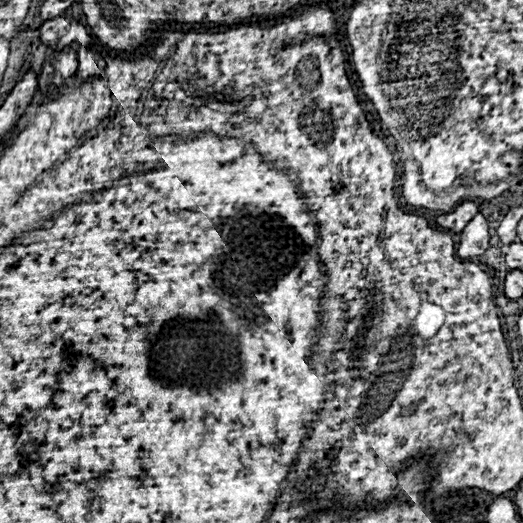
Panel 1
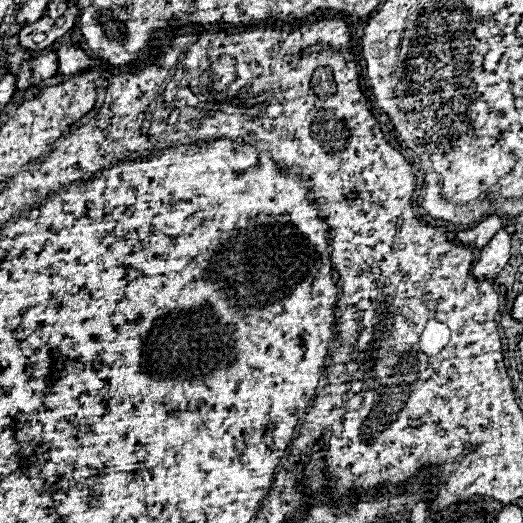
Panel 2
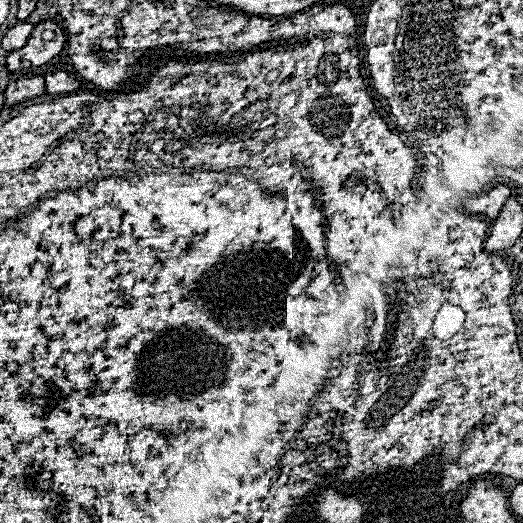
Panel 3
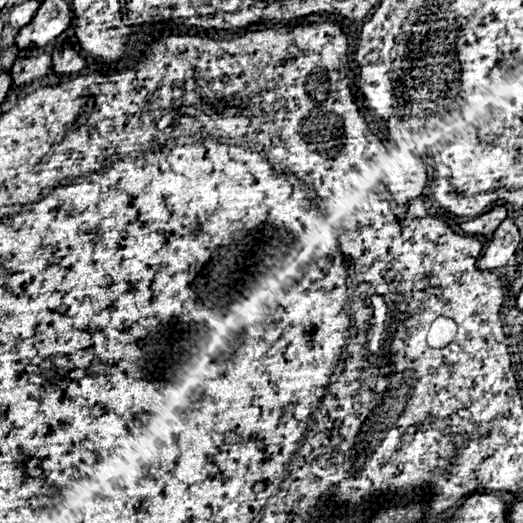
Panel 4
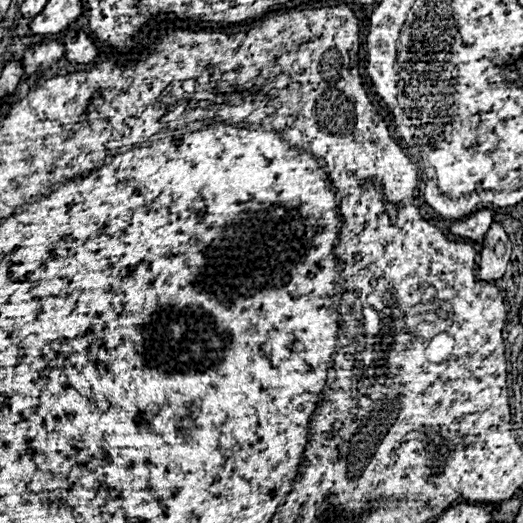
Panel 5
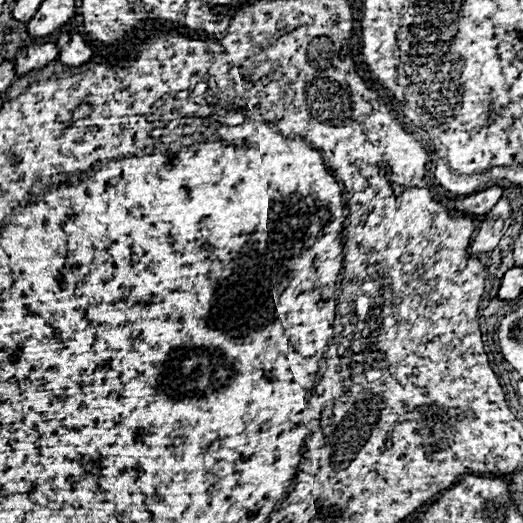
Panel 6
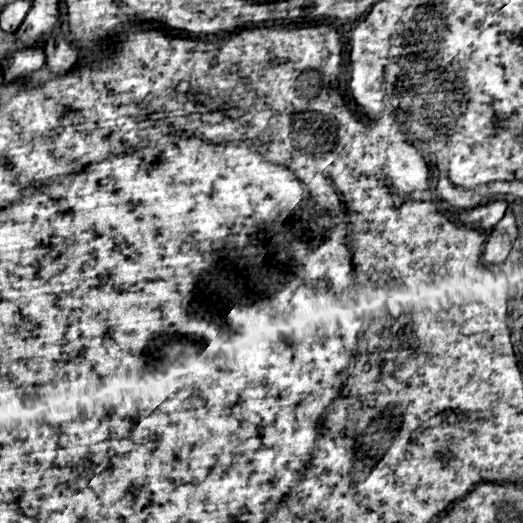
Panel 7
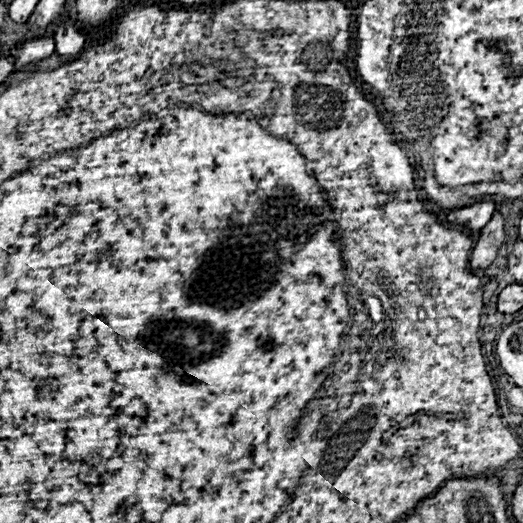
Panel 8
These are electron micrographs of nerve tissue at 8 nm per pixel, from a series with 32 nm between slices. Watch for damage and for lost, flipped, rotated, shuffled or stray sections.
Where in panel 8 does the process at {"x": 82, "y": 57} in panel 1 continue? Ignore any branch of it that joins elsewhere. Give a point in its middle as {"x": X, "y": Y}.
{"x": 69, "y": 40}

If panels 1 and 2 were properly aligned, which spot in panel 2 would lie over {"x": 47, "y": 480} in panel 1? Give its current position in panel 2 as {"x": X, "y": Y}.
{"x": 46, "y": 480}

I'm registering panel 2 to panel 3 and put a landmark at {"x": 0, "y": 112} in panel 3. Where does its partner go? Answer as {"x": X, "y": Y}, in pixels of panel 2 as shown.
{"x": 12, "y": 93}

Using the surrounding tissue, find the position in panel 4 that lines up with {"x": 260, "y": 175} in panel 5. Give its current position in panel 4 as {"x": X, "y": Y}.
{"x": 248, "y": 193}

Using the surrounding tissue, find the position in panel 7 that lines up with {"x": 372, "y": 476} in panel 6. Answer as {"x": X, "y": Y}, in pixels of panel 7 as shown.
{"x": 390, "y": 488}

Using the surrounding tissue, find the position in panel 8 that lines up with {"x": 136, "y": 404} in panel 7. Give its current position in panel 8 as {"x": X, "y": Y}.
{"x": 144, "y": 405}

